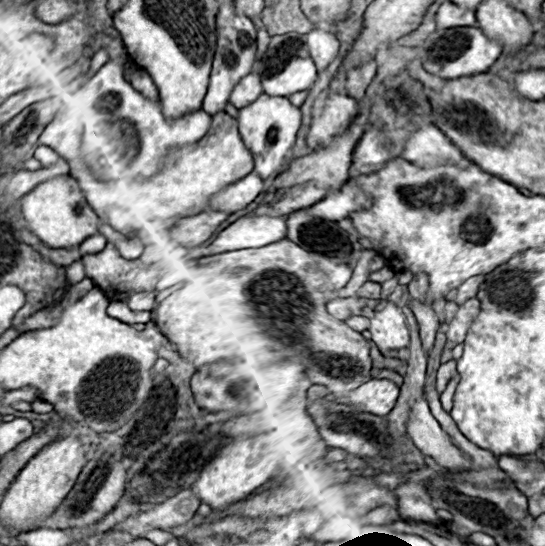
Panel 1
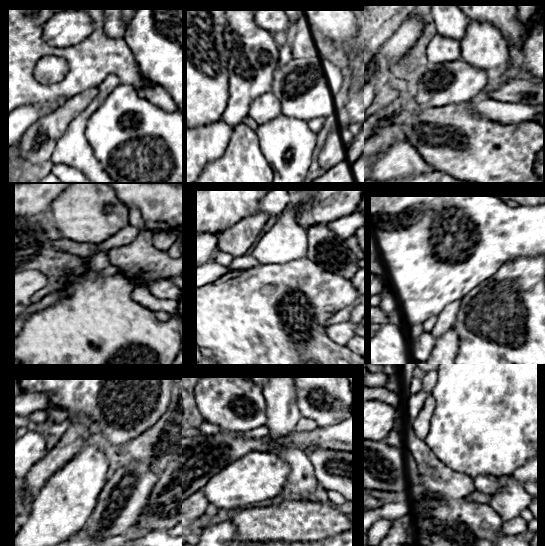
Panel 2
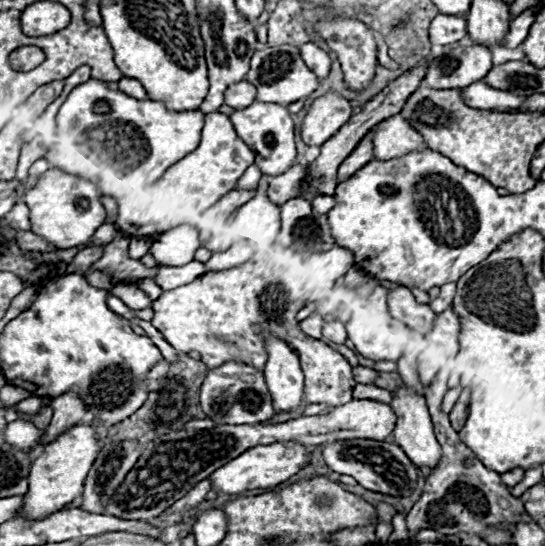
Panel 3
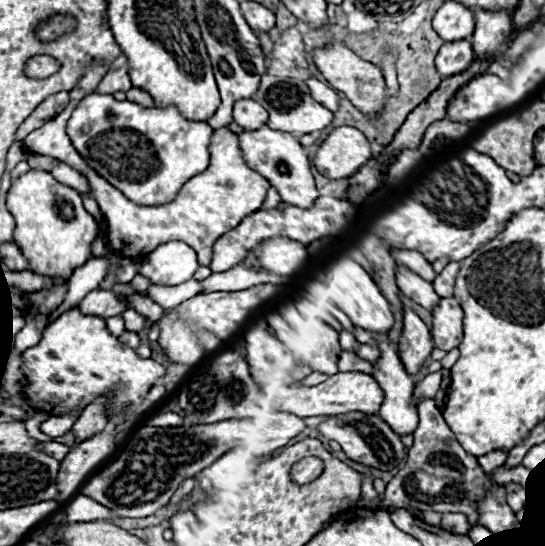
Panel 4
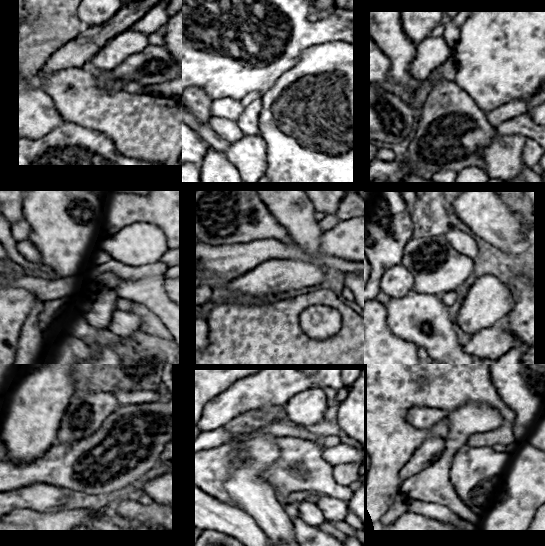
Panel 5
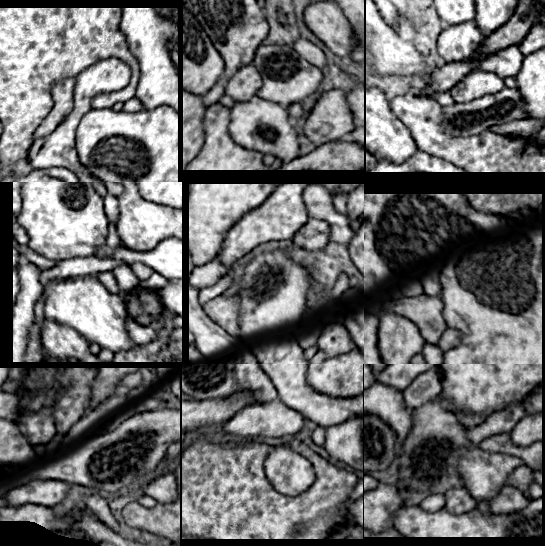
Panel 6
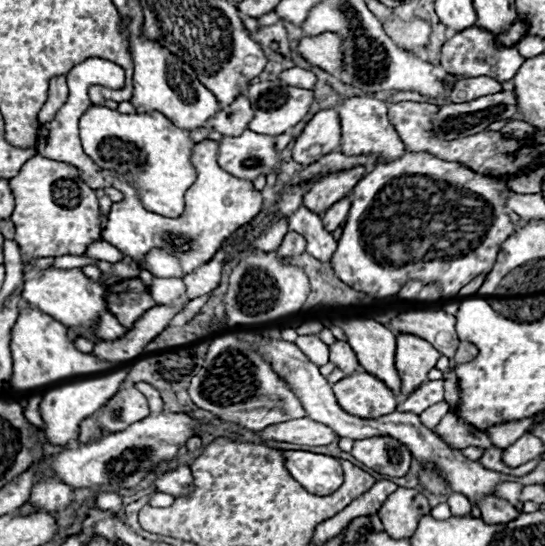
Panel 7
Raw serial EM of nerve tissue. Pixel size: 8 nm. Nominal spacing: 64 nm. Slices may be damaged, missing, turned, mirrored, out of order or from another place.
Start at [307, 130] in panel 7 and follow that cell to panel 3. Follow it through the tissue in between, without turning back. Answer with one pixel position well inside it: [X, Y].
[330, 111]

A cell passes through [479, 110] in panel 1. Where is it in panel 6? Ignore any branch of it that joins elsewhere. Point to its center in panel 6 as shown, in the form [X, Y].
[502, 165]

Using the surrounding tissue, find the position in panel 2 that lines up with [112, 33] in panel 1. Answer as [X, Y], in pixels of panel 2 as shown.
[123, 52]

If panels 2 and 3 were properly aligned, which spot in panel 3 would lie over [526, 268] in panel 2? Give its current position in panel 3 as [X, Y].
[521, 255]

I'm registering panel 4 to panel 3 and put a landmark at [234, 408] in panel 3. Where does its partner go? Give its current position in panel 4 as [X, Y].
[213, 402]

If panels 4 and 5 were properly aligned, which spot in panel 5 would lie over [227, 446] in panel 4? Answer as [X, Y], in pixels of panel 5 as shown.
[248, 264]

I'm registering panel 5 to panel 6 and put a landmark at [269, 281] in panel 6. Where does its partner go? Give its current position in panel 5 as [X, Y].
[256, 443]

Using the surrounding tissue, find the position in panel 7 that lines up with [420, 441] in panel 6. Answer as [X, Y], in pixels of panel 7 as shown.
[429, 456]

